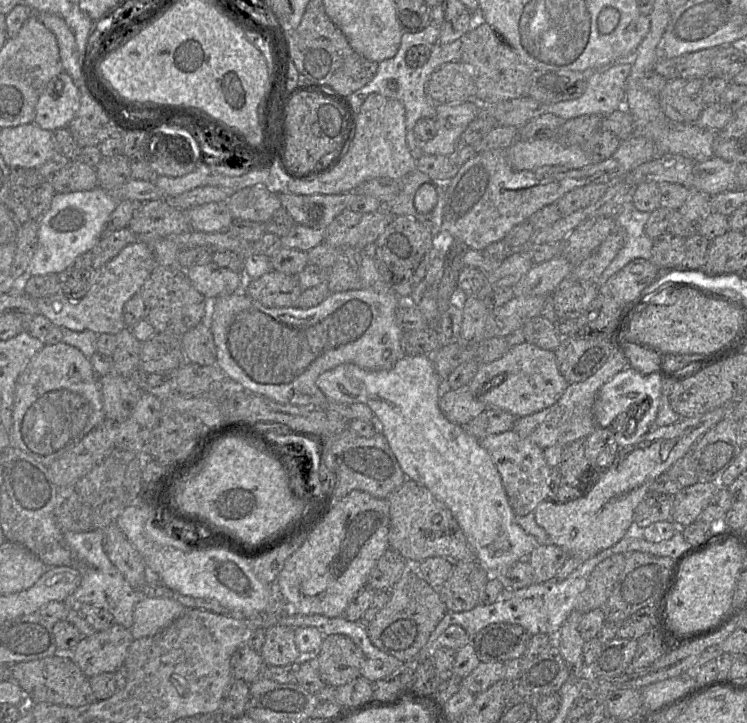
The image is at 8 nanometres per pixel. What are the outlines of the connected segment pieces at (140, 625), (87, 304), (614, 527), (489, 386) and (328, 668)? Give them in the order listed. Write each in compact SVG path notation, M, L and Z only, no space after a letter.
M145 597L134 606L133 625L130 628L134 639L157 634L180 617L186 608L169 598Z
M136 241L125 246L114 258L91 273L91 285L87 294L80 300L70 300L62 293L33 298L39 314L48 318L54 326L73 331L90 330L96 334L118 334L126 325L123 319L124 304L140 292L142 285L157 266L150 242Z
M725 405L695 417L681 418L671 425L654 427L634 444L619 447L613 463L601 471L599 480L585 495L566 503L559 503L552 499L540 502L534 510L536 523L547 533L549 543L566 550L569 557L581 557L586 561L608 549L633 530L635 509L650 492L654 480L666 473L710 428L730 413L731 405Z
M525 341L510 347L501 358L481 364L468 387L488 408L502 409L520 418L552 406L568 384L558 369L555 352Z
M344 635L324 636L315 664L325 686L339 687L361 676L365 656Z

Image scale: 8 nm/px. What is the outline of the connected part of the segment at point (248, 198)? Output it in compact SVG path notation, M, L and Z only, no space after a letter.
M249 186L232 193L227 201L233 219L258 223L271 220L276 210L282 207L278 192L264 186Z

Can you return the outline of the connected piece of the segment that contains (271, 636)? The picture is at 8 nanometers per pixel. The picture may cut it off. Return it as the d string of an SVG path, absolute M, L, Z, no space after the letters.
M273 625L265 629L265 641L259 652L267 666L297 665L301 654L297 649L294 629Z

